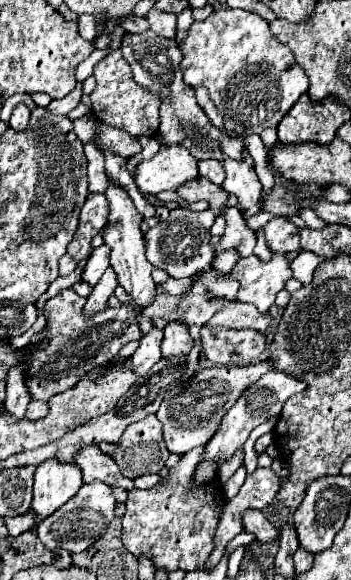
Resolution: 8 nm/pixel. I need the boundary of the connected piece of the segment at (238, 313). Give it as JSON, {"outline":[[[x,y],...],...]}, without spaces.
{"outline":[[[220,298],[224,304],[220,312],[206,326],[226,326],[226,328],[252,328],[258,332],[266,332],[270,326],[270,314],[260,314],[252,304],[232,304]]]}

